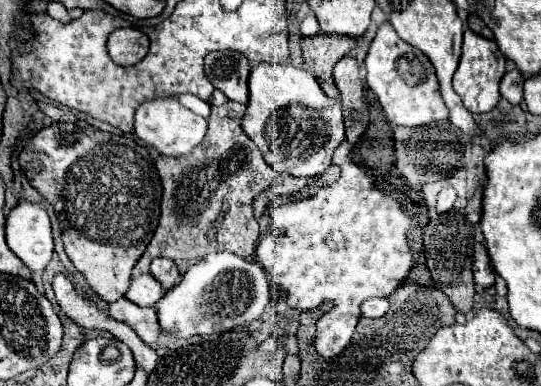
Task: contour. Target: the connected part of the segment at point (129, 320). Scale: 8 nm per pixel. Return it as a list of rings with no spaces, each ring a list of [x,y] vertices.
[[[121,297],[109,305],[109,315],[115,321],[129,325],[141,337],[141,341],[151,349],[159,347],[157,341],[161,335],[161,327],[157,321],[157,311],[153,307],[139,307],[127,301],[125,297]]]

